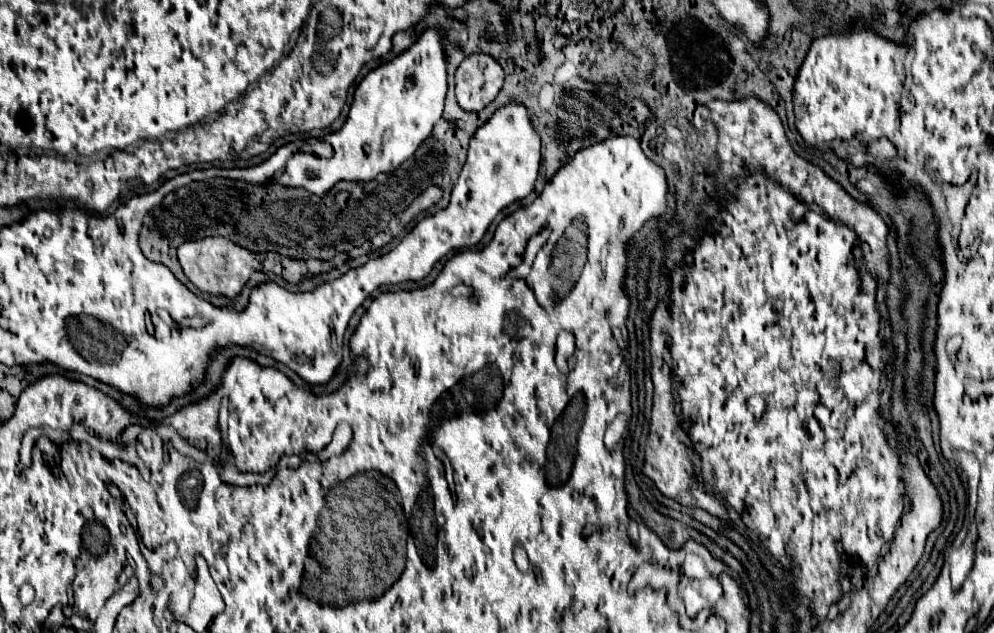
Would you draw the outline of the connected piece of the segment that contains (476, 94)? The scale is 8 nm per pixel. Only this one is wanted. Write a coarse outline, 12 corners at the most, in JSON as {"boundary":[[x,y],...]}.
{"boundary":[[492,56],[462,60],[454,80],[460,108],[478,112],[500,92]]}

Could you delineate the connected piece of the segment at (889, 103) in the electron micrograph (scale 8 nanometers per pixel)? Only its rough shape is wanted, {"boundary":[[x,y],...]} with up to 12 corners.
{"boundary":[[862,24],[814,40],[798,130],[874,142],[896,128],[906,48]]}

